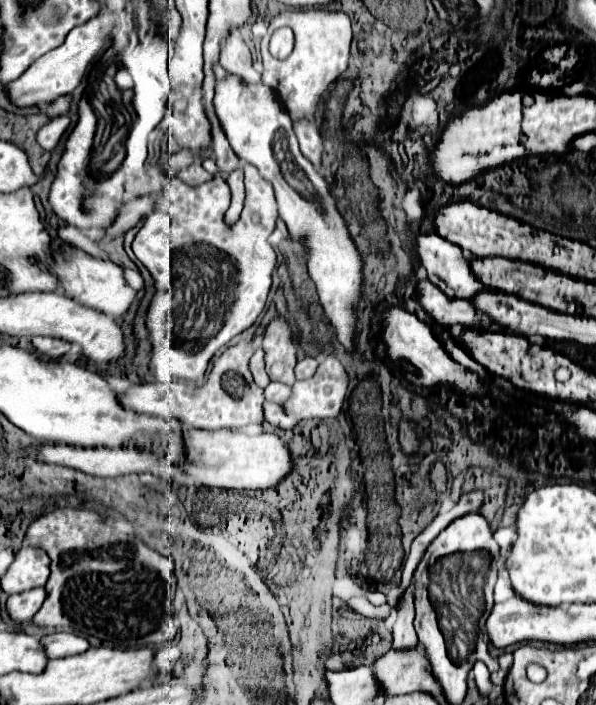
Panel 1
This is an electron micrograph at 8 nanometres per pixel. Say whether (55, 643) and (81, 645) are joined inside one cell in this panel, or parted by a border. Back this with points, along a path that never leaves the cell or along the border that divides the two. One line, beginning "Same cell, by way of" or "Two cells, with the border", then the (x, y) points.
Same cell, by way of (67, 644)

